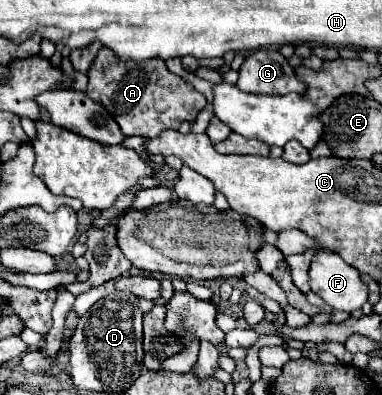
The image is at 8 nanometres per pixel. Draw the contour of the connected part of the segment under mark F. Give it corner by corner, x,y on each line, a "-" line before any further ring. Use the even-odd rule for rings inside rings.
322,250
314,256
310,288
334,310
354,312
366,302
366,286
360,280
360,272
332,250

